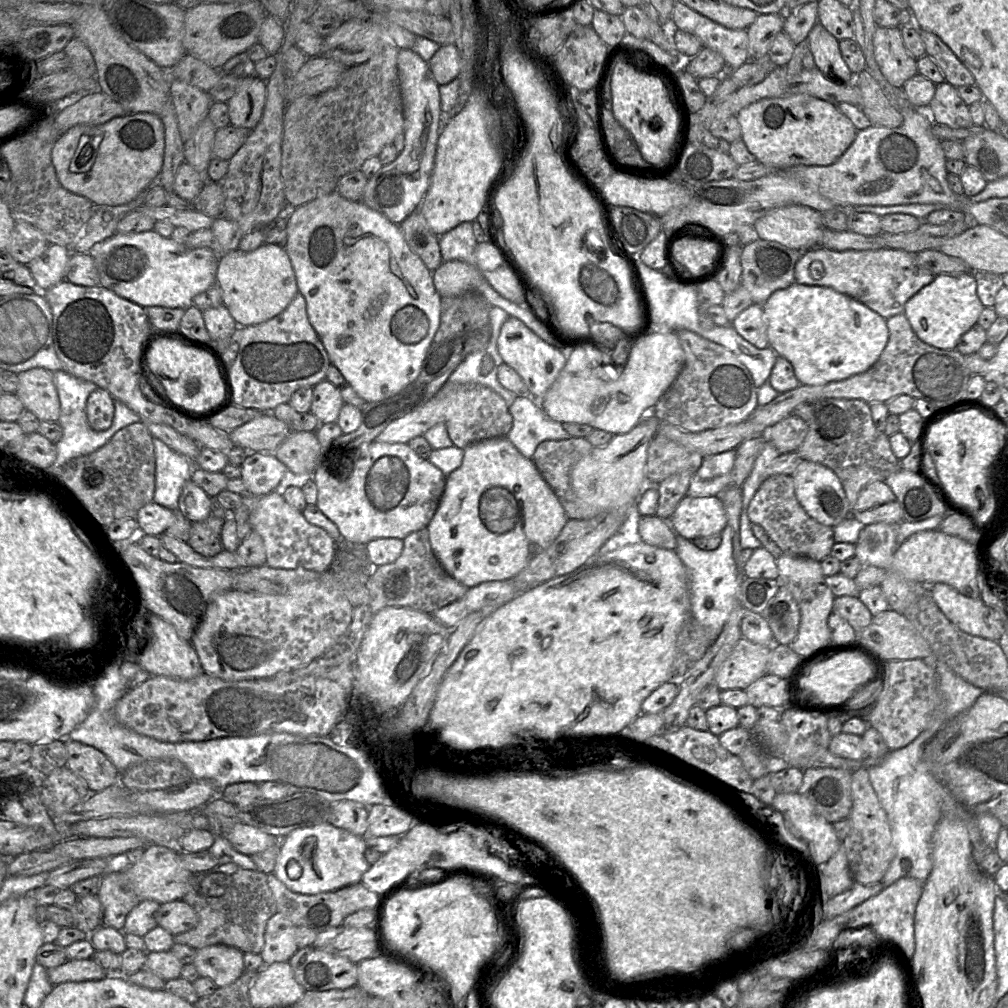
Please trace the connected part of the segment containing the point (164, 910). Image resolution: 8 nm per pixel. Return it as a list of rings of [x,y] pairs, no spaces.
[[[184,899],[160,904],[158,925],[176,936],[188,932],[198,924],[198,915],[195,909]]]

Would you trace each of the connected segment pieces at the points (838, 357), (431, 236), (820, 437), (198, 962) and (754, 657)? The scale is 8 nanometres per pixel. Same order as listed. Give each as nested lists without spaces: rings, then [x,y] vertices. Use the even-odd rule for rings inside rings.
[[[794,283],[774,292],[762,308],[767,322],[768,347],[792,364],[801,385],[823,385],[865,372],[876,363],[888,343],[885,318],[858,300],[829,287]]]
[[[415,210],[398,226],[411,251],[431,272],[435,271],[443,262],[439,236],[431,231],[420,210]]]
[[[828,398],[810,404],[814,409],[814,421],[809,424],[809,431],[796,452],[802,459],[830,468],[839,477],[852,516],[853,507],[861,490],[871,482],[885,481],[888,476],[900,469],[900,460],[892,452],[889,437],[875,427],[869,403],[861,399]]]
[[[226,945],[197,950],[192,963],[201,977],[209,978],[218,988],[230,985],[244,973],[244,953]]]
[[[744,637],[737,642],[731,654],[721,664],[714,682],[723,691],[745,690],[768,673],[772,646],[754,643]]]

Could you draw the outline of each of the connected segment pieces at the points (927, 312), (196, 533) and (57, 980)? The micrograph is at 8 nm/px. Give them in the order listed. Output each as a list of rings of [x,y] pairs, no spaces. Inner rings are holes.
[[[971,271],[958,274],[938,274],[934,279],[915,293],[904,306],[903,314],[913,331],[923,342],[942,350],[956,349],[961,336],[977,324],[984,308],[977,296],[977,286]]]
[[[210,516],[199,522],[192,523],[191,535],[187,543],[199,554],[211,557],[223,549],[221,530],[225,519]]]
[[[92,958],[68,960],[61,966],[48,969],[48,978],[54,986],[65,982],[98,981],[107,976],[106,971]]]

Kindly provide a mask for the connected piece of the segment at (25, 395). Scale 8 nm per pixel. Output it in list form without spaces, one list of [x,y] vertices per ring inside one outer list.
[[[32,368],[18,374],[19,385],[15,392],[24,408],[34,413],[40,421],[58,422],[60,401],[54,384],[54,372],[44,368]]]

